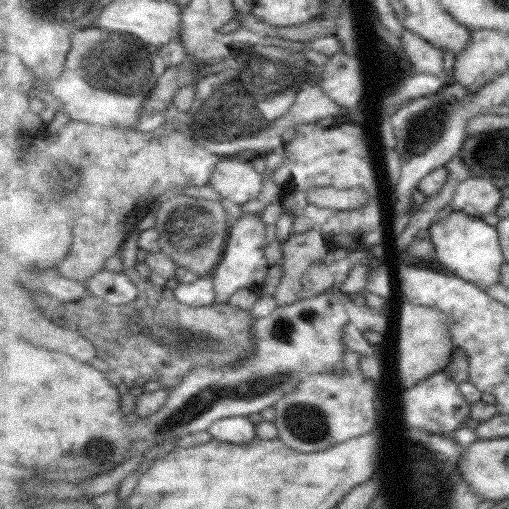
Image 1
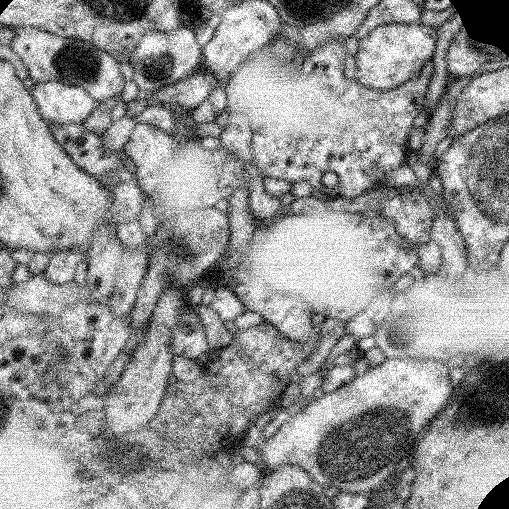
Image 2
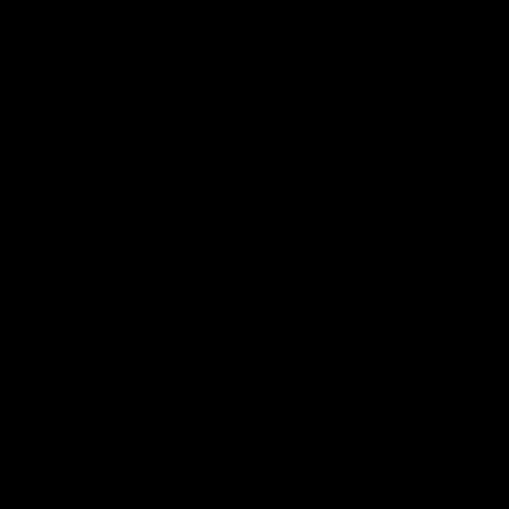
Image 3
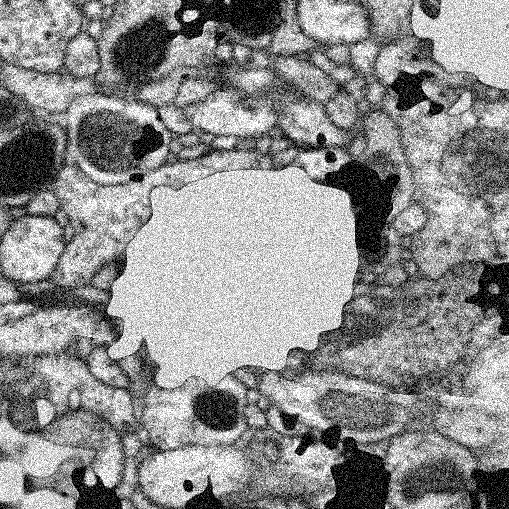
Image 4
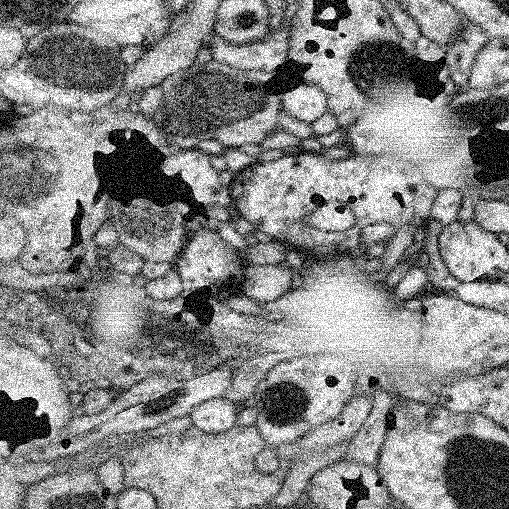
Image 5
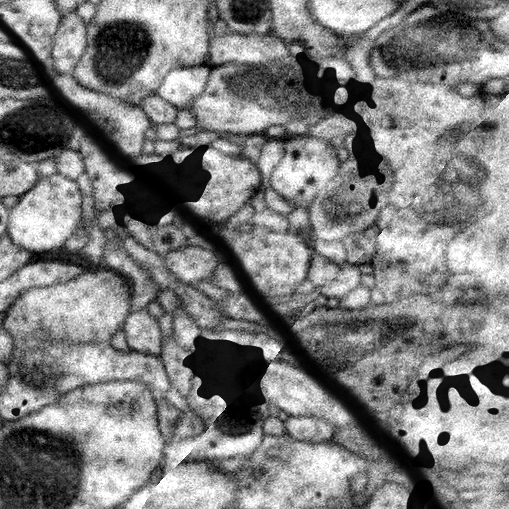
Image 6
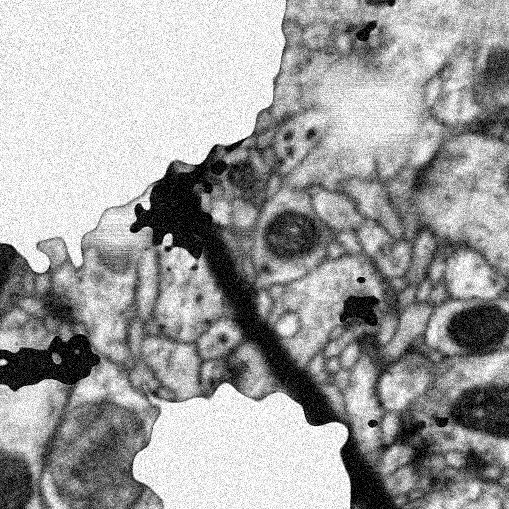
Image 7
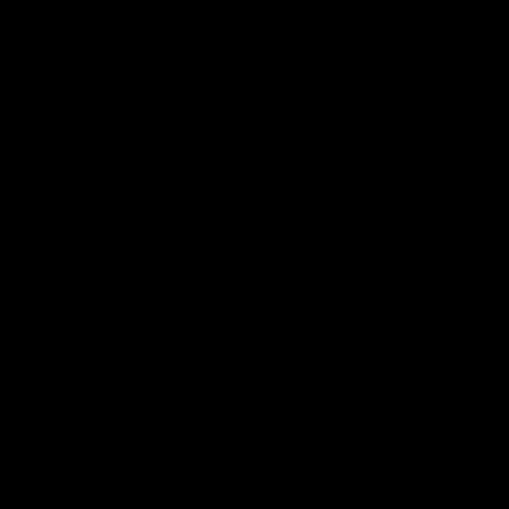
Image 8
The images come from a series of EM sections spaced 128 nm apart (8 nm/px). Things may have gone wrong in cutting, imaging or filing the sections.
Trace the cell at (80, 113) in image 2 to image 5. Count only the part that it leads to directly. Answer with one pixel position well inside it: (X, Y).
(143, 20)

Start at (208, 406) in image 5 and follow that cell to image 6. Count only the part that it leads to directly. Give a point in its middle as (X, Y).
(309, 429)

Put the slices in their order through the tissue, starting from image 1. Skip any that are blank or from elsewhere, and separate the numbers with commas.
1, 5, 6, 4, 7, 2

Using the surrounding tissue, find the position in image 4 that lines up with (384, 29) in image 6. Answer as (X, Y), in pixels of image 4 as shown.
(387, 37)

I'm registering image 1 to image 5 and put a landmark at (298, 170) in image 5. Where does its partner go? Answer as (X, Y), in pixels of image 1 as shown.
(336, 147)

